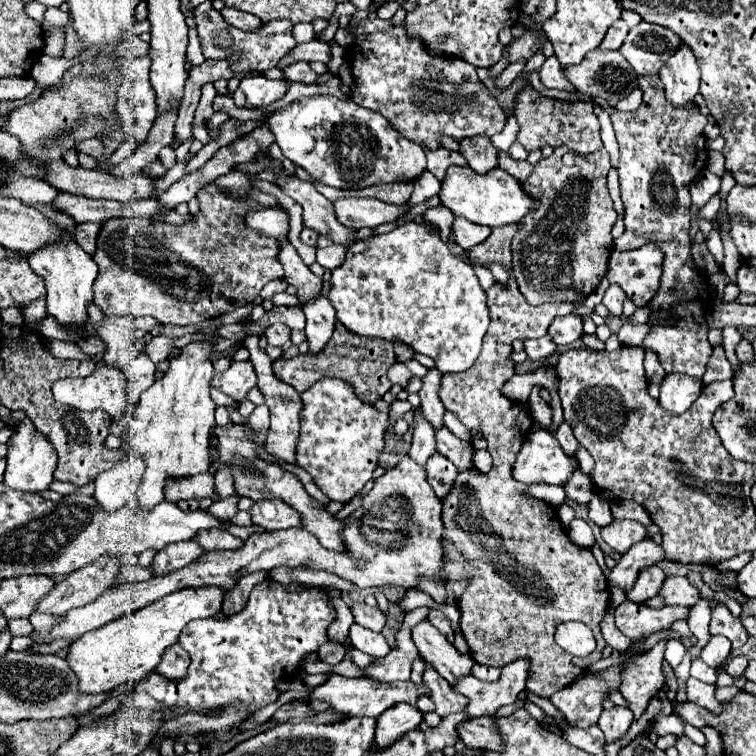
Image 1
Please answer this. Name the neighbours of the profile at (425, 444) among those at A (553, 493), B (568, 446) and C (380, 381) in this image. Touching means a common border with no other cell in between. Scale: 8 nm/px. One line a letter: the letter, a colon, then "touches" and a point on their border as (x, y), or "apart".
A: apart
B: apart
C: apart

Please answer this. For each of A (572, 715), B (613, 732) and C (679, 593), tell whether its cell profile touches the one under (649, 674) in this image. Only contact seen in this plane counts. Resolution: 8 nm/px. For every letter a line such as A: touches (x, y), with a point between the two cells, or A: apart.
A: touches (621, 672)
B: touches (631, 712)
C: apart

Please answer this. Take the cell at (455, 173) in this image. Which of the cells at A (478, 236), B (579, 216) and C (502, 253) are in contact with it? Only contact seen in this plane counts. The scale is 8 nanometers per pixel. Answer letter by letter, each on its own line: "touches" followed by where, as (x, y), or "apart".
A: touches (474, 222)
B: touches (528, 193)
C: touches (504, 225)

